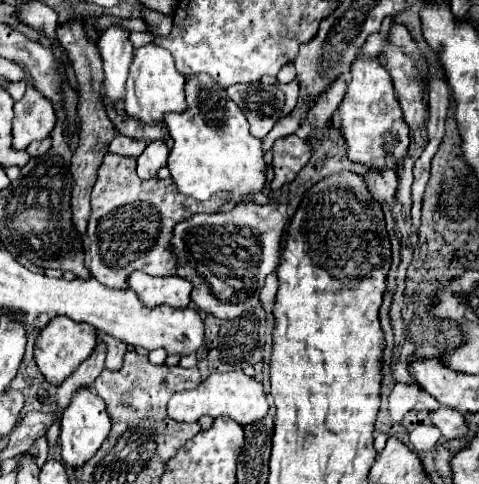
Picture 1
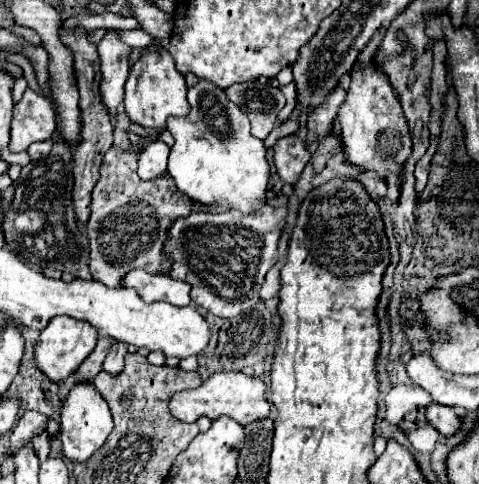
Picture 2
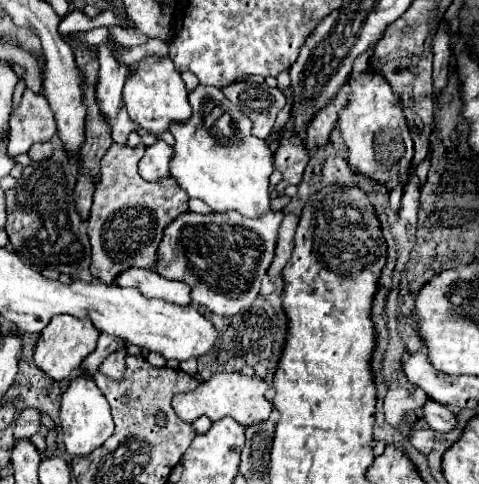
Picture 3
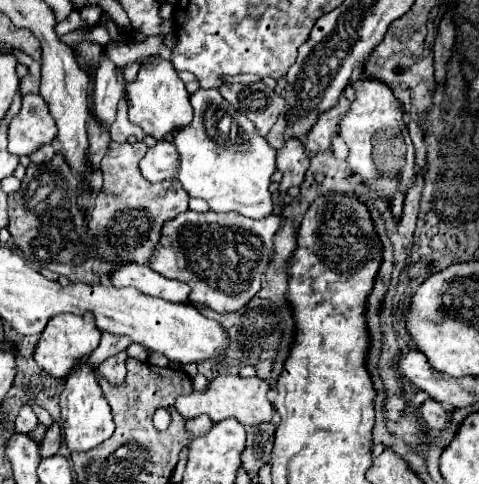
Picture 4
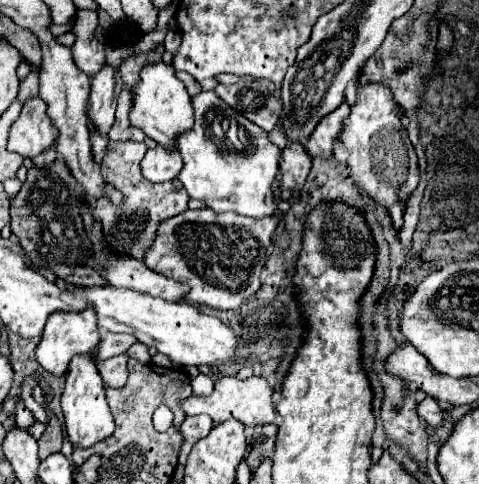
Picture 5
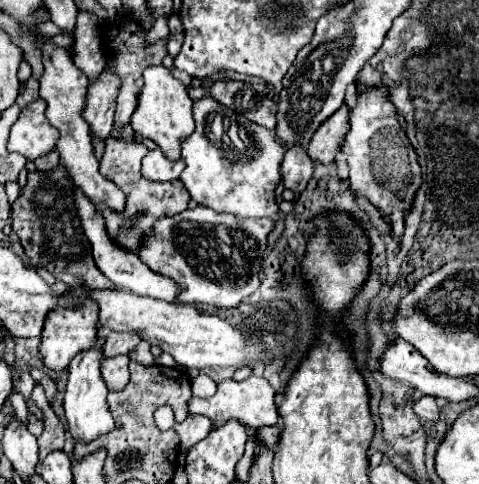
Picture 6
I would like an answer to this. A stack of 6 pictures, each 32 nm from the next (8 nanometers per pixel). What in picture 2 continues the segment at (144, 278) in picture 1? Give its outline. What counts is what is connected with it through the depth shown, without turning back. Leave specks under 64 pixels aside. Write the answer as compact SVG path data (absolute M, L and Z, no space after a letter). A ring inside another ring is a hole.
M132 270L124 276L122 286L138 290L138 294L146 302L164 300L164 302L174 304L174 306L188 306L190 304L190 284L162 276L162 274Z

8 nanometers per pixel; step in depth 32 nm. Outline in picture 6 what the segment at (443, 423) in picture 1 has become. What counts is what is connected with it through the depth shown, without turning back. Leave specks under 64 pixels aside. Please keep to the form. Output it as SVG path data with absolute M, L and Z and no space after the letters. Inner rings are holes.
M422 396L420 400L414 402L414 412L420 420L424 422L434 422L438 420L438 412L440 412L440 406L436 404L436 398L432 396Z

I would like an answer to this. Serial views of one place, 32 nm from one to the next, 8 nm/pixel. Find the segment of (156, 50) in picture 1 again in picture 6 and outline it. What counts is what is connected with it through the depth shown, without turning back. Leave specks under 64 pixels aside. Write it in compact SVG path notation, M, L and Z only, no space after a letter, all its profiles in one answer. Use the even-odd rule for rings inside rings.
M148 66L144 70L144 88L138 98L138 108L132 114L132 128L144 136L156 142L162 152L170 160L180 160L180 148L184 138L188 138L194 132L194 118L192 118L192 100L186 92L186 86L178 82L170 70L160 66Z

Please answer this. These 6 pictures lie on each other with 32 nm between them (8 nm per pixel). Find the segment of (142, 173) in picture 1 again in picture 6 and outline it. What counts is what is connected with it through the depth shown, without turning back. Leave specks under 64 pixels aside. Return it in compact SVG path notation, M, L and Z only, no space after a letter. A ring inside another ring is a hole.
M160 148L148 152L142 160L142 176L148 180L178 180L184 170L184 162L170 162Z

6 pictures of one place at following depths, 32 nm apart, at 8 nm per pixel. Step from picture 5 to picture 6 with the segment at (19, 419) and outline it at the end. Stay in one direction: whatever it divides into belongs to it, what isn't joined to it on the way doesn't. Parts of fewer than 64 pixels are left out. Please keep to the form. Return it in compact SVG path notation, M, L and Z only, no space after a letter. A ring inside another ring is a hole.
M14 392L12 396L10 396L10 404L12 404L12 408L14 408L14 414L22 420L22 422L26 422L26 410L24 410L24 398L22 398L22 394L20 392Z

